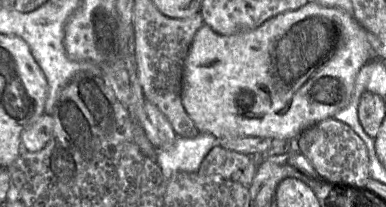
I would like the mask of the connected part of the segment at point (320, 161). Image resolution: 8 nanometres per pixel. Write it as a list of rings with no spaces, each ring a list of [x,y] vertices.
[[[327,118],[302,131],[296,139],[300,153],[312,164],[319,178],[334,184],[365,189],[370,177],[368,150],[350,126],[334,118]]]

